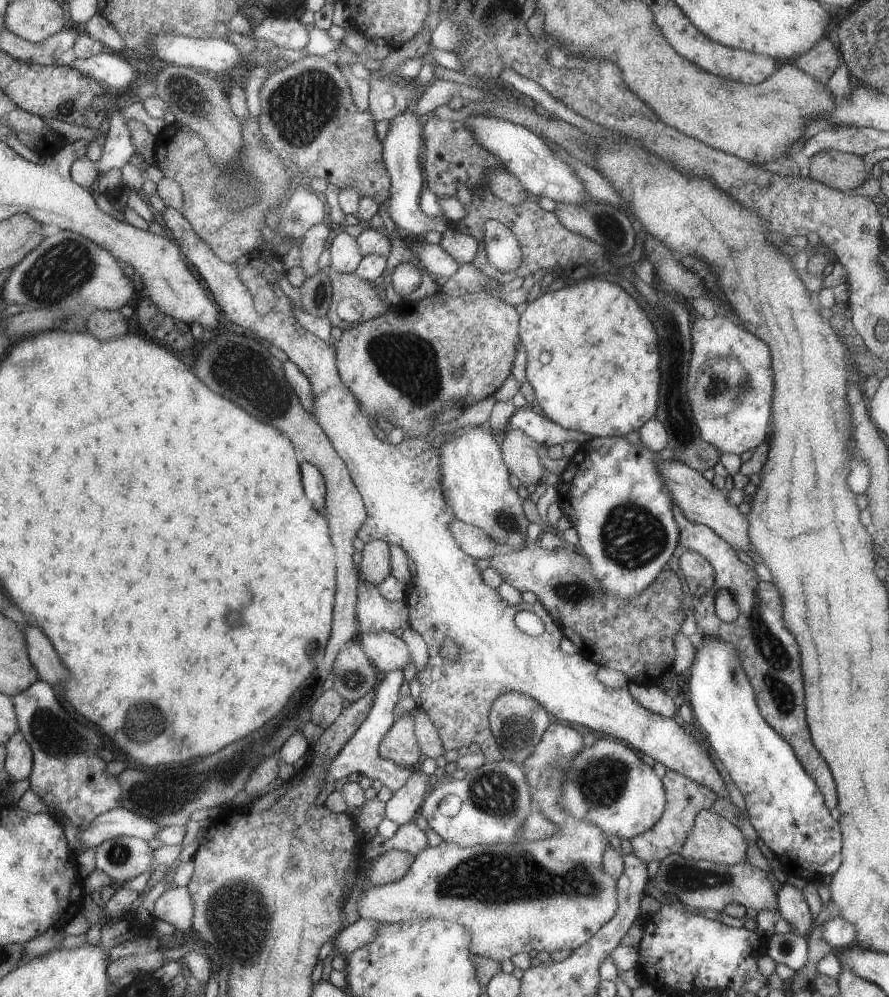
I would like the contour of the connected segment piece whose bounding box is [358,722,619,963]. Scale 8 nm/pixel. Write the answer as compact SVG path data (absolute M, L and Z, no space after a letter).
M552 722L543 732L541 741L535 746L533 754L531 754L523 764L526 765L526 778L529 781L529 789L533 795L534 807L559 828L557 833L552 837L547 837L541 841L520 841L514 844L496 843L495 845L474 845L471 847L463 847L456 843L449 843L444 840L435 847L426 847L422 852L415 856L410 870L406 876L400 880L388 883L382 886L369 888L364 887L362 895L358 900L358 914L364 918L371 918L380 923L397 923L402 921L411 921L412 919L442 919L445 921L454 921L462 926L468 927L472 931L472 954L492 959L494 962L501 963L504 959L511 959L515 954L535 953L545 950L549 953L556 950L574 950L580 945L584 945L586 941L592 938L598 930L602 928L616 913L619 905L617 899L617 879L612 878L604 869L602 864L602 855L608 848L609 843L605 832L594 823L586 822L582 819L574 818L565 807L561 806L561 794L564 793L565 772L569 769L569 764L573 758L581 753L582 750L582 734L578 730L574 730L572 725L560 724L560 722Z

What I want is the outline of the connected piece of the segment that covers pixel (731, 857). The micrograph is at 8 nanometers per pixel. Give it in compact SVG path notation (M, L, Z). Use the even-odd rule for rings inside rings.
M702 809L697 812L695 822L691 826L686 842L681 846L679 853L687 859L695 861L710 861L719 865L737 865L747 860L746 837L736 825L732 826L730 821L716 813L713 809Z

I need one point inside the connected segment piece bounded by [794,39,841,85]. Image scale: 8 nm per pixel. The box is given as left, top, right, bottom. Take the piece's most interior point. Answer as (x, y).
(821, 61)

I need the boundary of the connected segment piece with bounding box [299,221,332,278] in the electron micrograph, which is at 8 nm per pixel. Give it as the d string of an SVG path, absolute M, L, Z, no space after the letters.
M328 222L316 223L302 236L302 244L299 246L301 267L305 270L306 277L312 276L318 268L318 258L325 250L324 245L332 225Z

